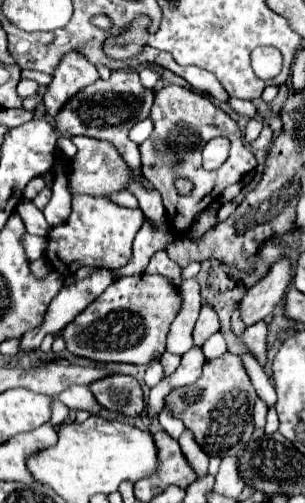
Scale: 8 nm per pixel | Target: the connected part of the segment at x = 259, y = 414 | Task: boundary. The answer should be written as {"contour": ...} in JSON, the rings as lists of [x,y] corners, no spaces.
{"contour":[[[258,399],[258,401],[256,401],[256,409],[254,409],[254,421],[256,421],[256,427],[264,429],[264,425],[266,425],[266,413],[268,413],[266,403],[264,403],[262,399]]]}

